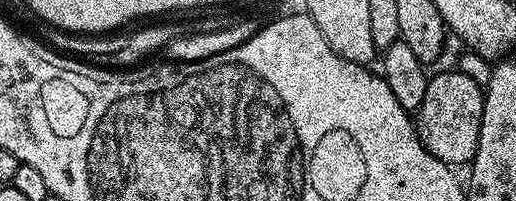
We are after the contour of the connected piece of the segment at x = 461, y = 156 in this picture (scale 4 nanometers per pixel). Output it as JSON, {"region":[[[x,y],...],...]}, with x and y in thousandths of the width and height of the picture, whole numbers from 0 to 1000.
{"region":[[[888,348],[851,358],[829,393],[824,493],[816,502],[800,612],[810,652],[812,701],[831,766],[839,766],[839,786],[876,826],[905,826],[921,791],[932,667],[936,463],[938,443],[917,388]]]}

